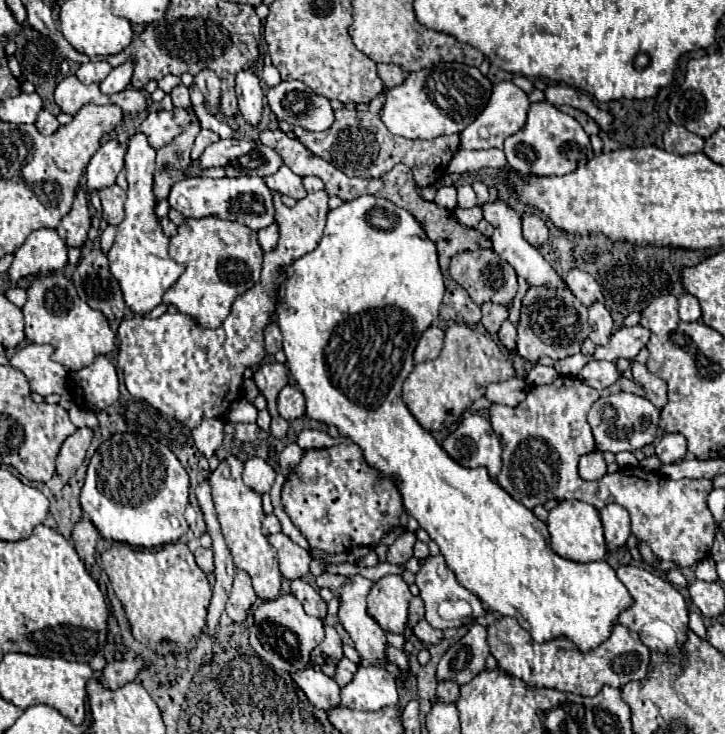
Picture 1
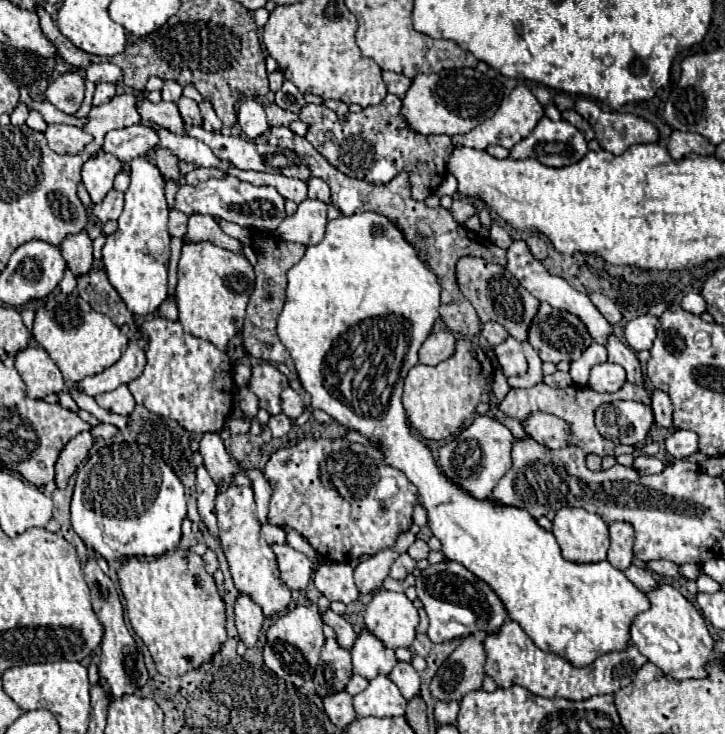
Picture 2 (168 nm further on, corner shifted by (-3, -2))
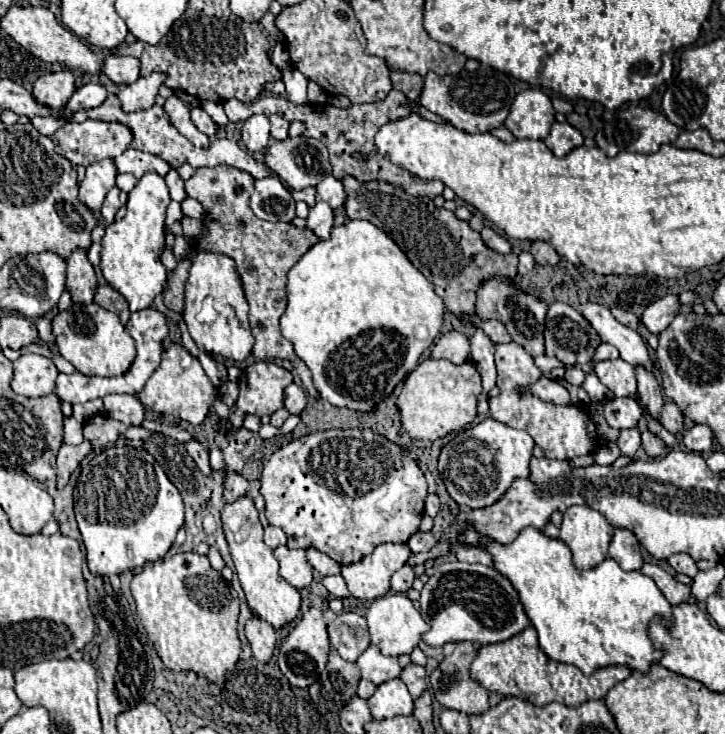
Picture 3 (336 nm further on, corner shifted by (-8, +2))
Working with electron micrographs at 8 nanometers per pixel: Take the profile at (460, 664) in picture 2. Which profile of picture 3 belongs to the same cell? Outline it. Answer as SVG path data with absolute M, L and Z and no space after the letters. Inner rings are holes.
M459 642L455 646L455 652L451 656L447 656L439 666L437 670L431 674L431 686L433 686L433 692L435 692L435 698L439 700L441 706L445 708L453 708L453 710L461 710L465 714L479 714L479 712L485 712L489 708L489 700L487 700L487 690L481 688L481 684L477 684L477 680L471 678L469 674L469 666L471 662L475 660L477 656L477 646L475 644L469 644L469 642Z

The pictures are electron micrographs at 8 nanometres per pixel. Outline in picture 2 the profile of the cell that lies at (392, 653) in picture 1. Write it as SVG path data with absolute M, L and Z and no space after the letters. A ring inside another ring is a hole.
M398 662L394 666L394 670L390 672L390 680L400 688L402 696L406 700L414 698L420 692L420 676L418 672L412 668L412 664L406 662Z

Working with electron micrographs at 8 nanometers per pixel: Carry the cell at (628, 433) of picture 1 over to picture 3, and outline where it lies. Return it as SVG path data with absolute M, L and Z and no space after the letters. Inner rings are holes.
M609 398L605 402L605 420L611 428L617 430L635 428L641 416L643 416L641 404L631 398Z

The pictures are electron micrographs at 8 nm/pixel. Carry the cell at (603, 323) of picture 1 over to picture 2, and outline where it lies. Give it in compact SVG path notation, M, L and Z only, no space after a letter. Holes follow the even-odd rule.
M616 336L608 338L606 348L608 348L608 362L620 364L628 374L626 376L628 382L632 382L636 386L644 386L644 374L642 374L642 368L640 368L636 354L624 342L620 342Z

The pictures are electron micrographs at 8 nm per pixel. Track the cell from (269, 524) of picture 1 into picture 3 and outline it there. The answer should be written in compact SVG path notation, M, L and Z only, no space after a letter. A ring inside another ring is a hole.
M267 526L267 528L265 528L265 544L267 544L269 548L277 548L277 546L281 546L281 544L287 544L287 536L285 536L285 532L283 532L281 528L277 528L277 526Z

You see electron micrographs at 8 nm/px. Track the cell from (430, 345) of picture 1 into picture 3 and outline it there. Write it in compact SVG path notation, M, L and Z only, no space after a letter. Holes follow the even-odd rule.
M447 332L443 334L433 350L431 350L431 358L445 358L451 360L453 364L463 364L469 360L469 338L463 332Z

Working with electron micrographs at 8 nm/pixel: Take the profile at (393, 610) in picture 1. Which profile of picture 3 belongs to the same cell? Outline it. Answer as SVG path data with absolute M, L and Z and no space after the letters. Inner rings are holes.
M389 592L373 600L365 618L367 618L369 634L371 634L371 644L375 644L385 656L411 654L413 648L419 644L421 636L429 630L429 624L421 618L419 610L413 606L407 594L399 594L399 592Z

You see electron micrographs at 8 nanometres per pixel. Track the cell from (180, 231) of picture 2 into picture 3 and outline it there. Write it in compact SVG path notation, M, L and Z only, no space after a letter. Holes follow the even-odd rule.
M185 198L181 202L181 210L183 210L183 216L191 216L191 218L205 218L207 210L193 198Z

